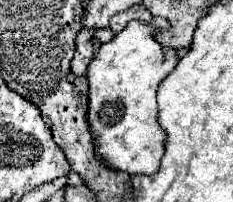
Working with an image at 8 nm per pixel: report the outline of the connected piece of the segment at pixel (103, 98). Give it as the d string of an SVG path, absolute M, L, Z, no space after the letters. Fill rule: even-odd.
M164 18L130 22L114 40L102 44L88 64L88 122L96 136L96 154L108 166L128 174L154 174L166 150L166 134L156 122L156 90L162 78L178 66L178 52L160 46L156 32L168 26Z

